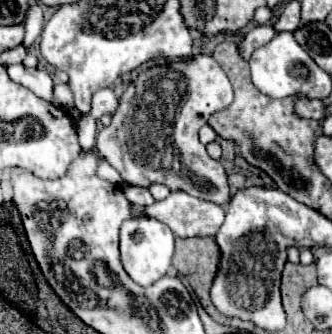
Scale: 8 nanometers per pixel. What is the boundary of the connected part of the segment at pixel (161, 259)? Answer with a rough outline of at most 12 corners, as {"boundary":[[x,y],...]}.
{"boundary":[[153,217],[120,228],[123,267],[149,287],[171,267],[175,235]]}

